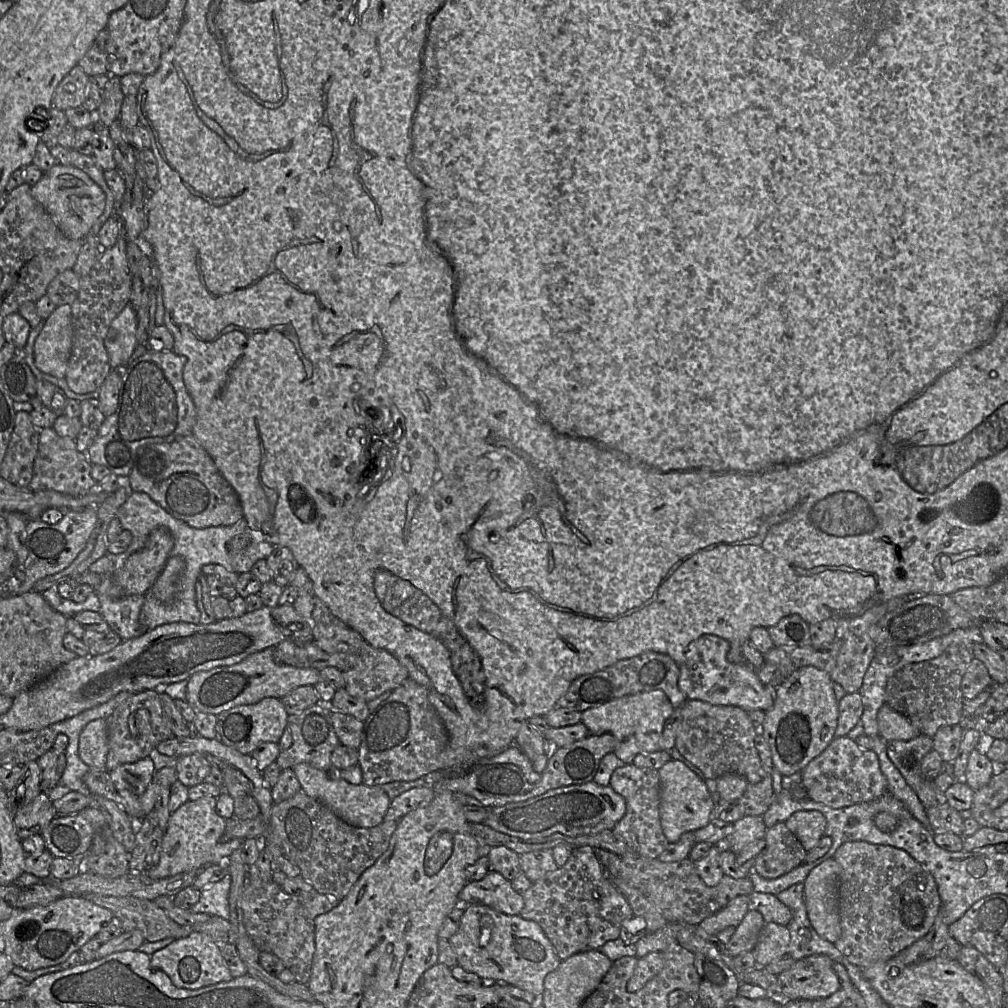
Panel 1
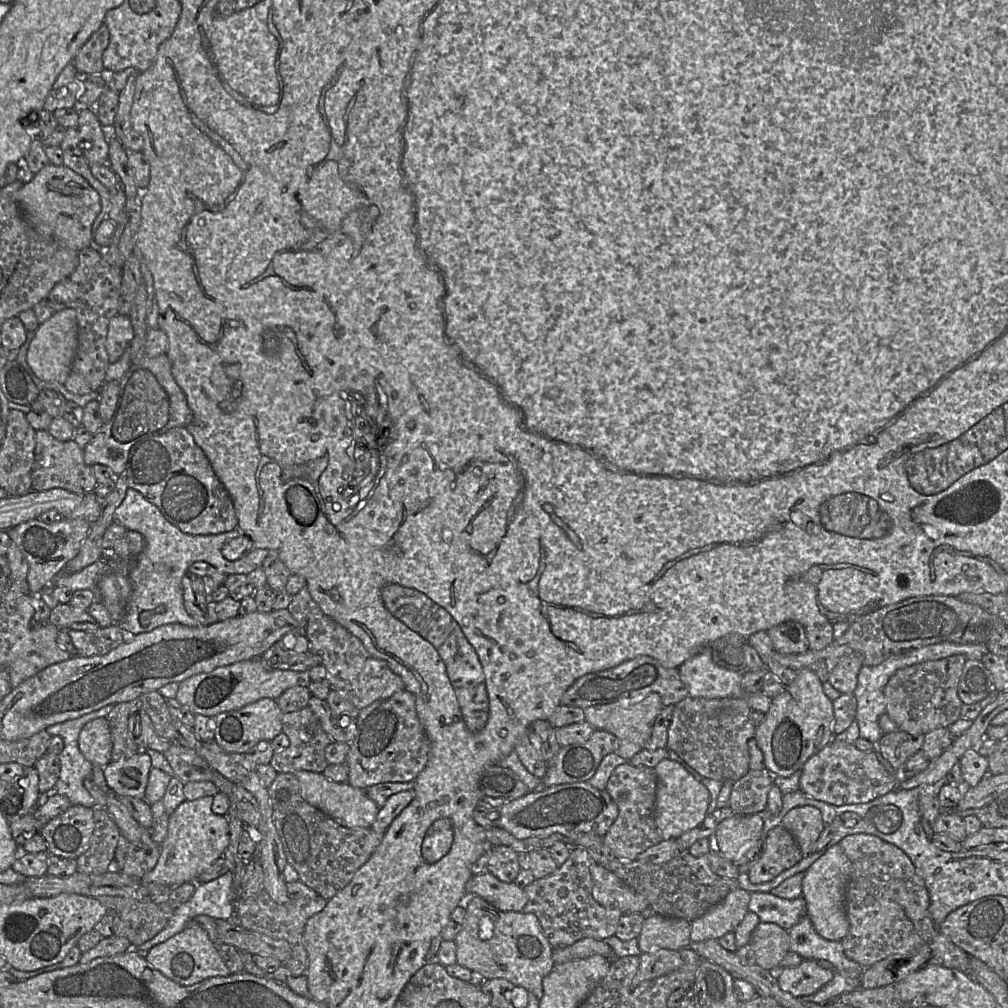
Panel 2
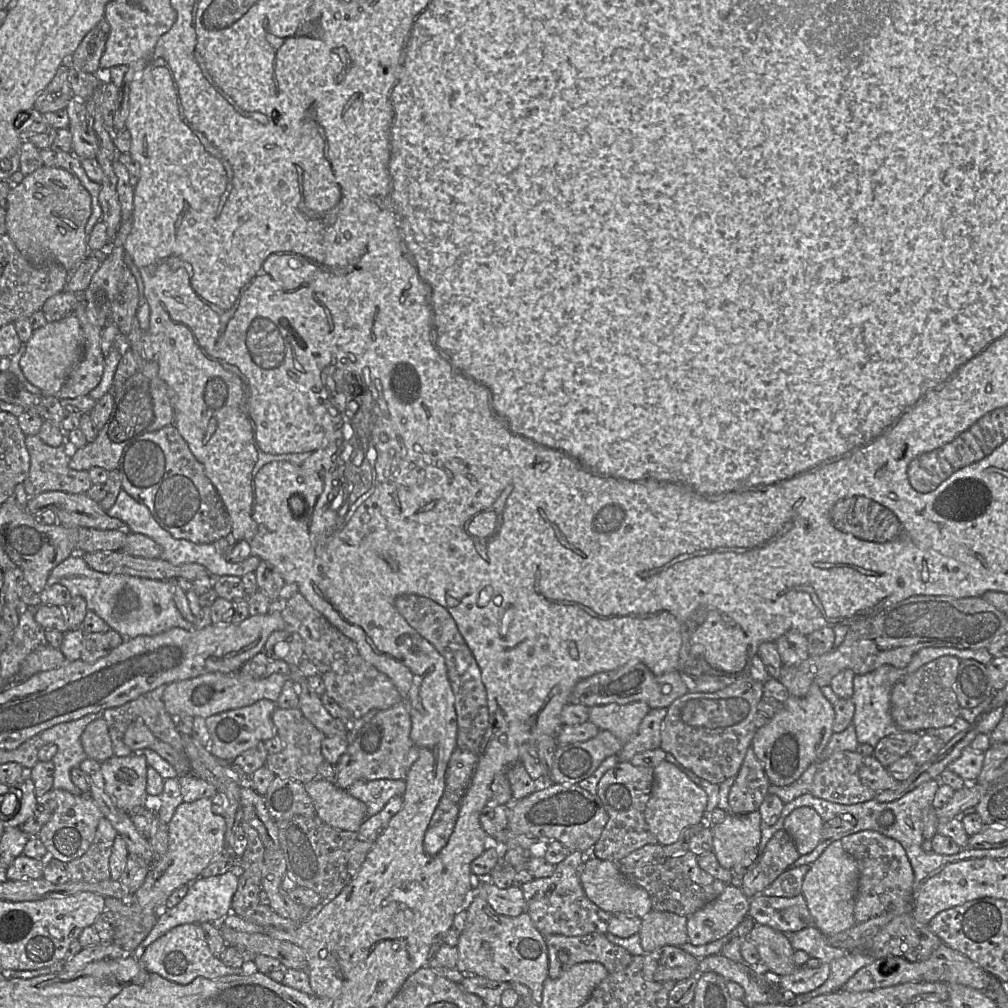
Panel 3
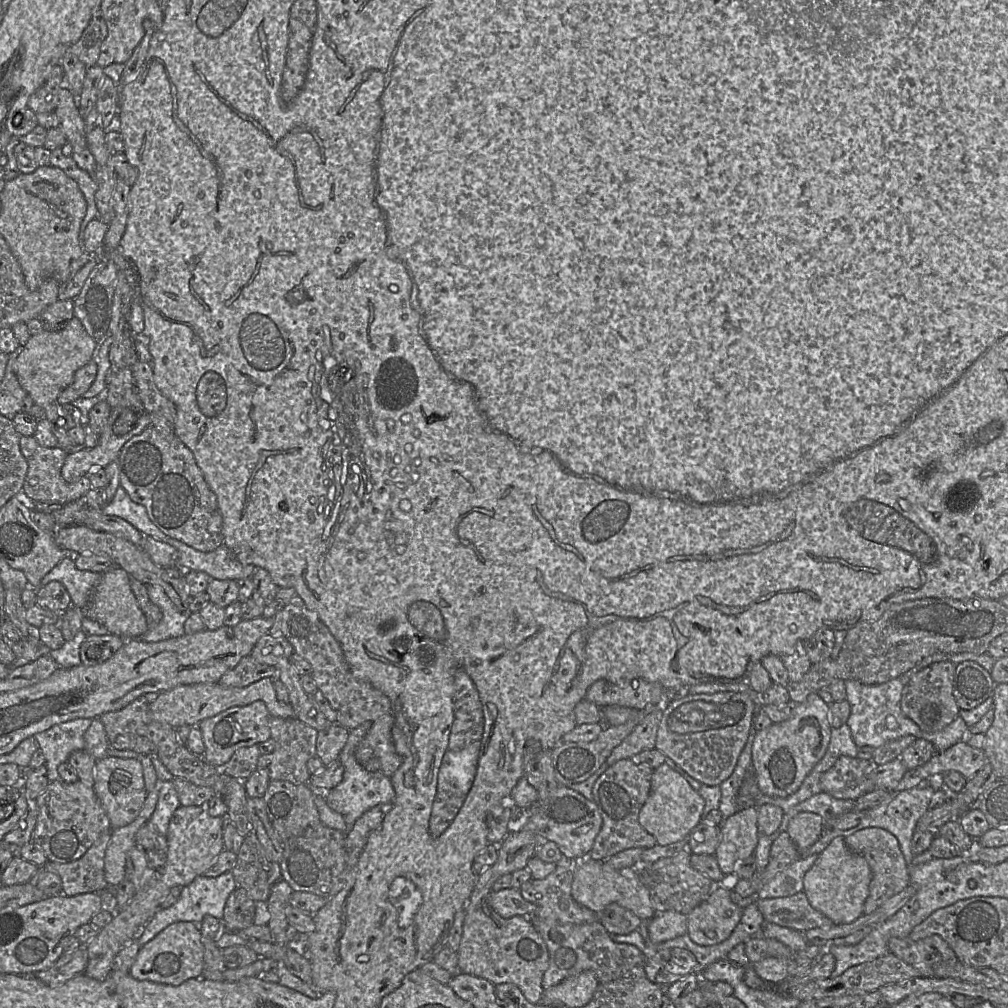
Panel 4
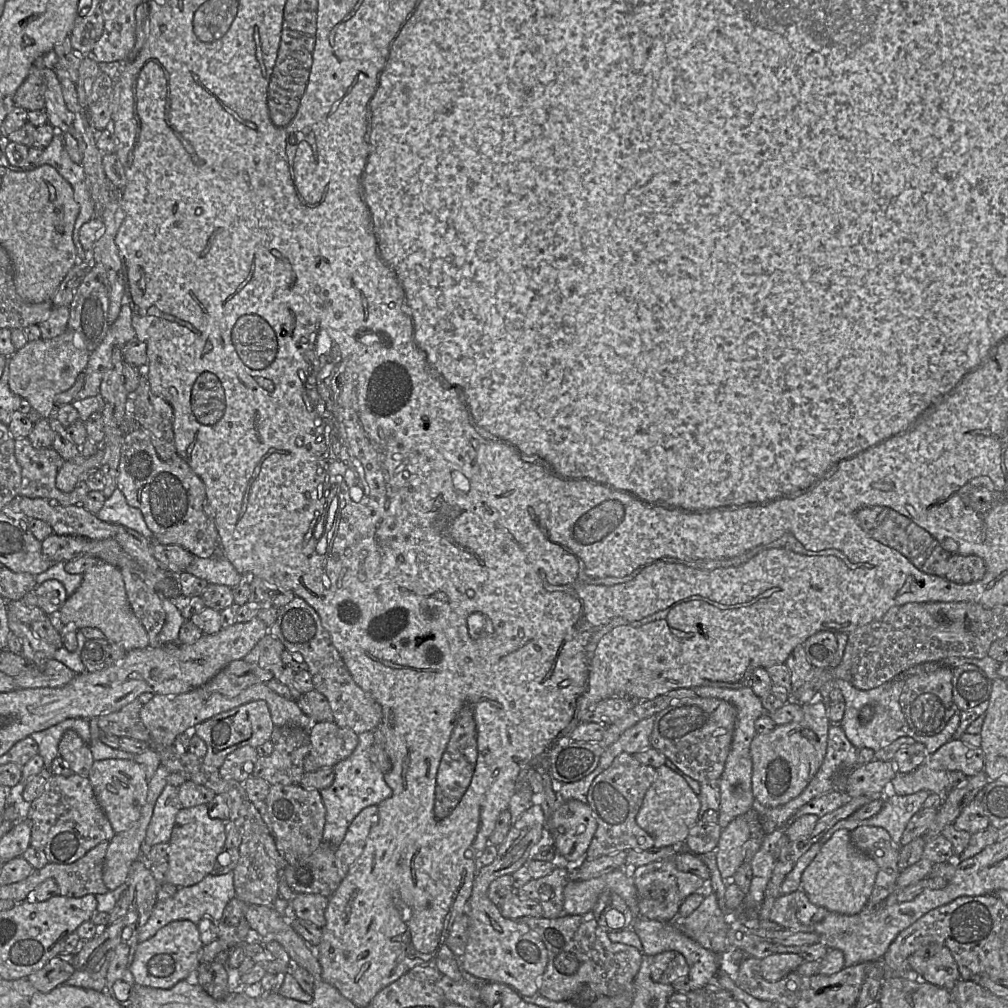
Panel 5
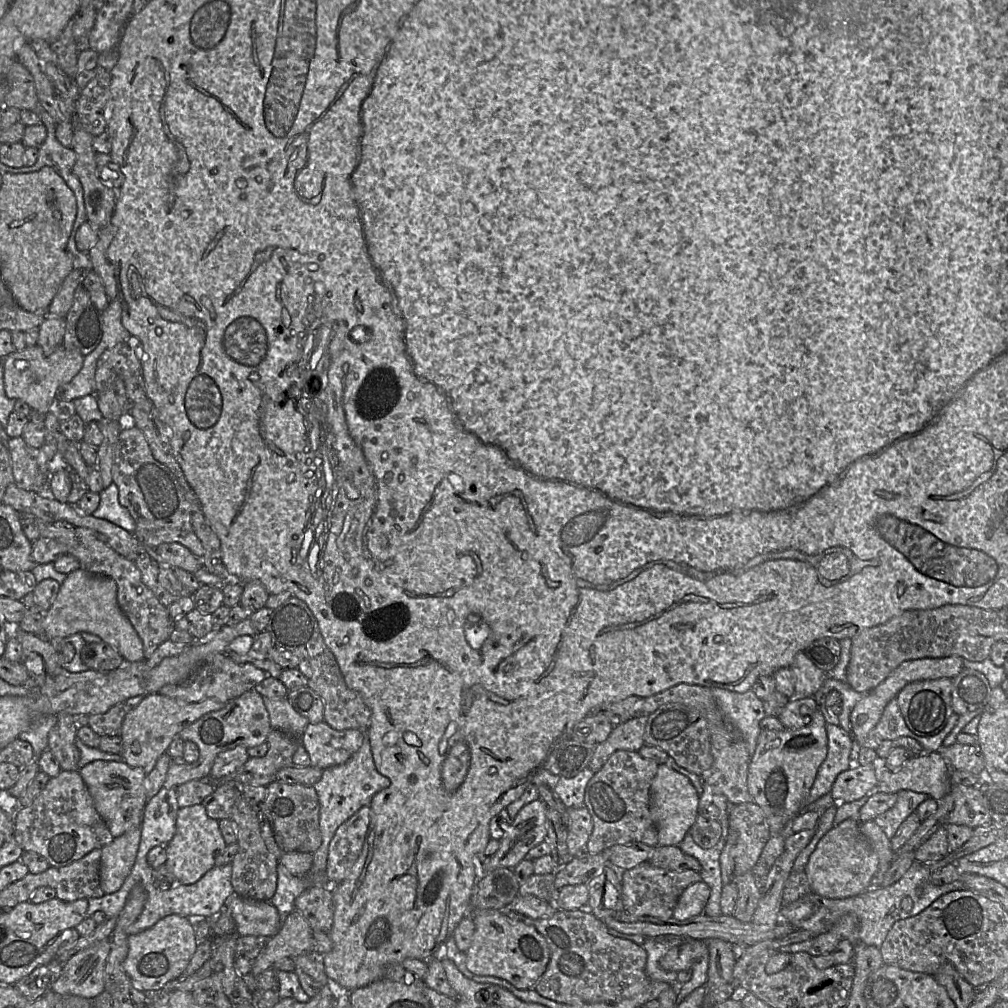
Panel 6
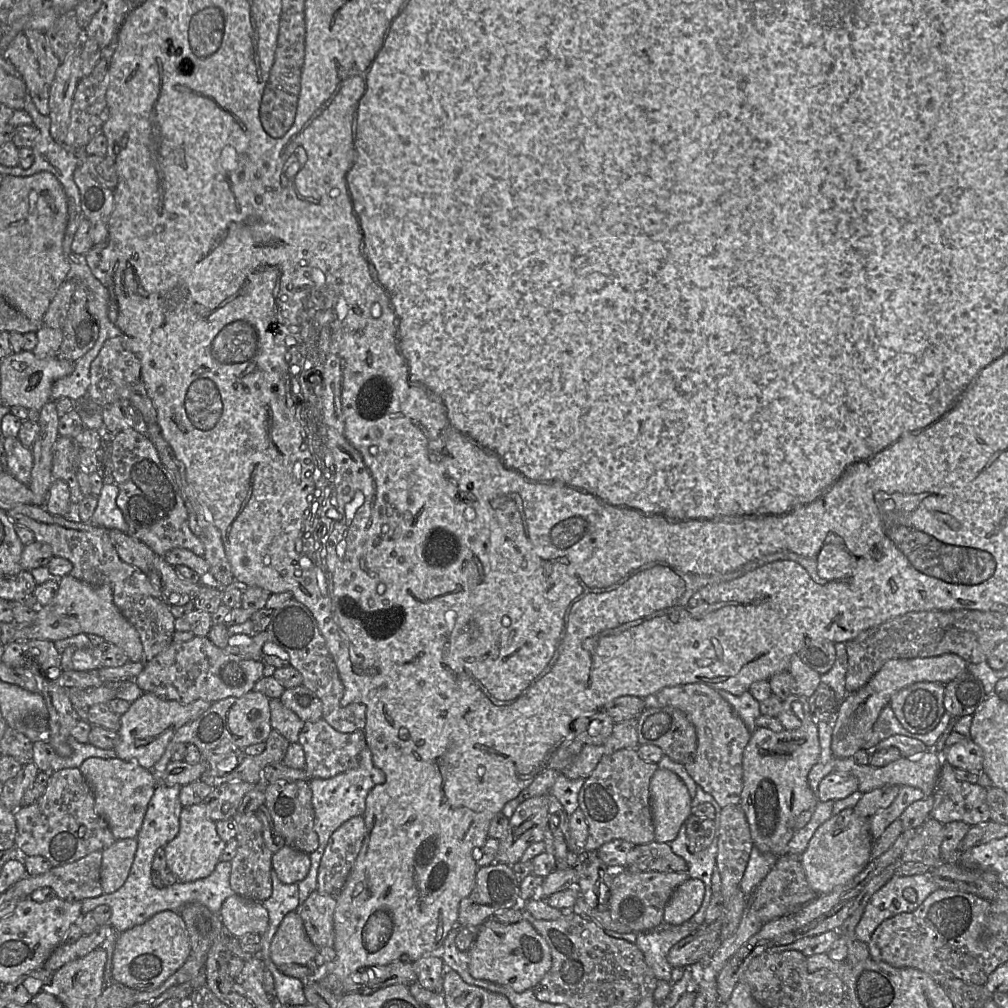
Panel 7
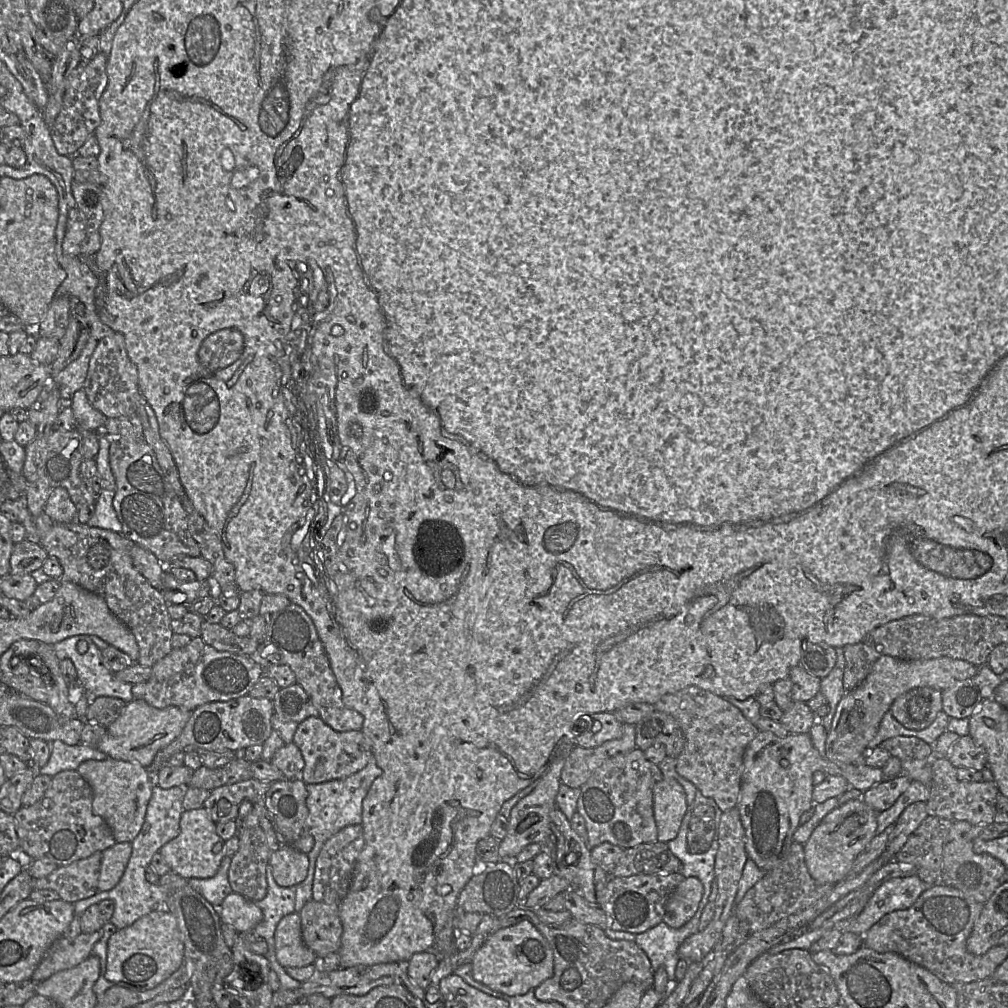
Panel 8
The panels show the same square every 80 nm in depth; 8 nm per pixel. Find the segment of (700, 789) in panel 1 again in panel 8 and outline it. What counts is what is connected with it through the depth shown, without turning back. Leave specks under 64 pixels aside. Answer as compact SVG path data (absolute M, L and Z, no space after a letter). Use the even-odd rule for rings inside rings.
M663 778L653 787L653 812L657 840L669 842L679 831L688 809L683 787L673 778Z

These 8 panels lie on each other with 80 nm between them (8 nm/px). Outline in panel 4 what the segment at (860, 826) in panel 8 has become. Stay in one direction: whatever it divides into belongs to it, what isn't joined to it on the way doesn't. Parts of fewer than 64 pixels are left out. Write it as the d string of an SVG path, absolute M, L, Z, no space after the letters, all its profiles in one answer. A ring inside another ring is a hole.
M837 836L818 855L803 879L803 892L810 905L835 925L850 924L863 915L872 872L867 860L848 848L845 837Z

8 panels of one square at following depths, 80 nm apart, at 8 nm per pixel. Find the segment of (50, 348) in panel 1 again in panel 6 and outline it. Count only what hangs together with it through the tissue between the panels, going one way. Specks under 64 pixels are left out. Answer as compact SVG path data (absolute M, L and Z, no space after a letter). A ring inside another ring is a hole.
M38 346L15 351L4 361L4 389L8 398L21 400L32 409L46 415L53 410L57 401L58 389L70 382L81 370L84 356L78 350L60 346L51 354L45 354Z

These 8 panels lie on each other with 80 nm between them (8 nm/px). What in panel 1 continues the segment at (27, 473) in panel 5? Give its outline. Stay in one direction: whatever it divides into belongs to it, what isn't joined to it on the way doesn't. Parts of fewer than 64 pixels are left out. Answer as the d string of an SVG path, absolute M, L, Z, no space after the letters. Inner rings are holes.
M52 428L39 429L38 451L33 465L32 479L29 488L32 490L55 490L67 494L93 491L99 484L92 475L92 463L86 453L79 452L75 439L61 437Z

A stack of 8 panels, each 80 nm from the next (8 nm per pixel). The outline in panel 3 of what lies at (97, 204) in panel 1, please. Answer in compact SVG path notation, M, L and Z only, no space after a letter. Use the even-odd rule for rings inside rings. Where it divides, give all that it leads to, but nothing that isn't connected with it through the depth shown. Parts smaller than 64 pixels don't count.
M42 166L9 191L7 232L16 248L33 264L56 262L72 272L90 254L85 227L92 213L91 201L76 176L63 168Z

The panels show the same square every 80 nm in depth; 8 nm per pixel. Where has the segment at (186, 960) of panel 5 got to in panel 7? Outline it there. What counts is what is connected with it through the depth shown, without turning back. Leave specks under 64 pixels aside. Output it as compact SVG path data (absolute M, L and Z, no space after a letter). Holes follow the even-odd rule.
M162 911L118 935L112 955L112 979L138 991L155 990L185 963L190 954L189 935L179 912Z

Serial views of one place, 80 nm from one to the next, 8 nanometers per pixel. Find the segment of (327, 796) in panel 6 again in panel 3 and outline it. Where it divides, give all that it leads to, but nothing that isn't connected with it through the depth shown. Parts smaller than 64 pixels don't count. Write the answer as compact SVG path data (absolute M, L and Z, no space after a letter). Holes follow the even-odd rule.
M378 779L357 781L346 790L366 805L366 816L369 818L380 812L391 798L403 796L405 789L405 780Z

